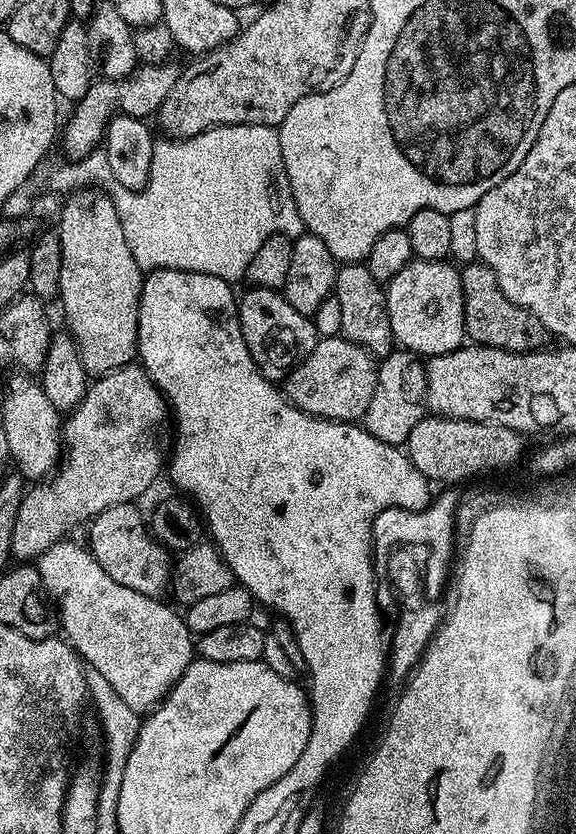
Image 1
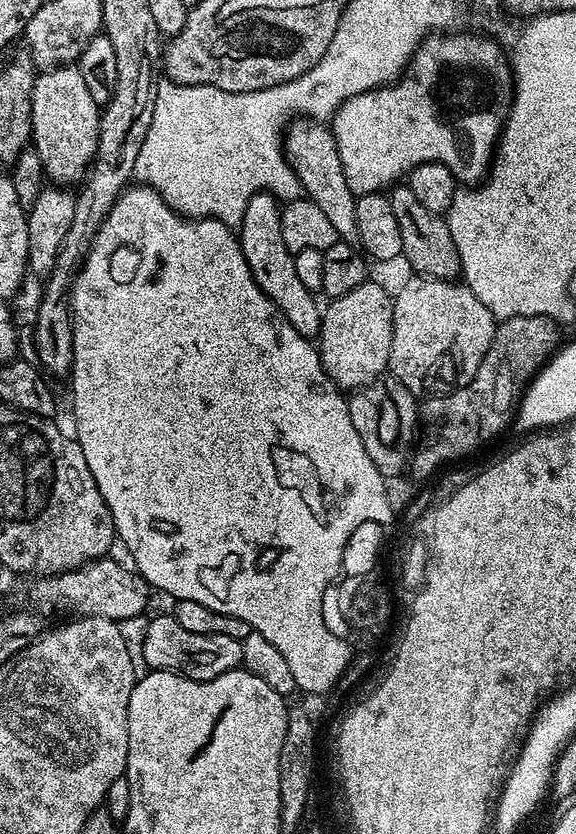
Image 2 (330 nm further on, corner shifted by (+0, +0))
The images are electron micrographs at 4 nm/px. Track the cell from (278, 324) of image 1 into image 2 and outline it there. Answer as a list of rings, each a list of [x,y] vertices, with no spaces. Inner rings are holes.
[[[259,192],[250,198],[246,206],[246,214],[242,214],[242,222],[238,229],[240,249],[246,258],[246,266],[250,266],[250,274],[254,282],[282,310],[286,322],[298,330],[298,334],[309,338],[320,335],[321,305],[316,305],[317,297],[305,284],[298,279],[298,270],[294,270],[295,255],[288,251],[286,242],[282,242],[282,226],[280,225],[280,210],[282,204],[271,192]]]

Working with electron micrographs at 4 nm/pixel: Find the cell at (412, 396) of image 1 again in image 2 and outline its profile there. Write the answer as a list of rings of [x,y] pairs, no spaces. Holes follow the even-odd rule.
[[[433,276],[411,277],[395,293],[392,301],[394,322],[388,355],[388,372],[402,386],[414,394],[419,393],[424,379],[449,356],[456,360],[456,372],[471,378],[482,362],[494,338],[498,321],[482,302],[470,291],[467,284],[456,280],[436,280]]]

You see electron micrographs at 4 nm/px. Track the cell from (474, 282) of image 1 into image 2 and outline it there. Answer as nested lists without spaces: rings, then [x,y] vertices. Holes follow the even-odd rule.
[[[407,186],[393,187],[388,201],[394,209],[394,218],[398,218],[398,230],[402,230],[403,259],[408,260],[409,266],[413,268],[411,271],[421,276],[433,276],[436,280],[456,280],[461,275],[460,259],[458,258],[458,246],[454,246],[454,238],[450,238],[447,219],[441,213],[426,210],[426,206],[418,202],[414,190],[410,190]]]

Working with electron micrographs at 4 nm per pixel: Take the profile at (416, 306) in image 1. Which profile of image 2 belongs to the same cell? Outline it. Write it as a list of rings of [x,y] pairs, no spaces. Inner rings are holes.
[[[316,118],[293,119],[282,140],[284,154],[298,178],[303,195],[326,213],[326,219],[333,224],[334,230],[338,230],[343,243],[355,245],[358,241],[354,218],[357,195],[350,190],[346,182],[346,174],[342,170],[342,158],[338,154],[338,146],[331,127],[327,123],[320,123],[324,122]]]

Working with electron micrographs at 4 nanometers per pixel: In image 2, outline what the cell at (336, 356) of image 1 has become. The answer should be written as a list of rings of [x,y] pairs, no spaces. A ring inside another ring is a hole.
[[[369,278],[363,284],[354,286],[350,294],[342,294],[342,298],[337,300],[328,300],[320,318],[320,361],[328,377],[341,390],[365,388],[388,372],[394,296],[382,285],[375,284],[374,280]]]

